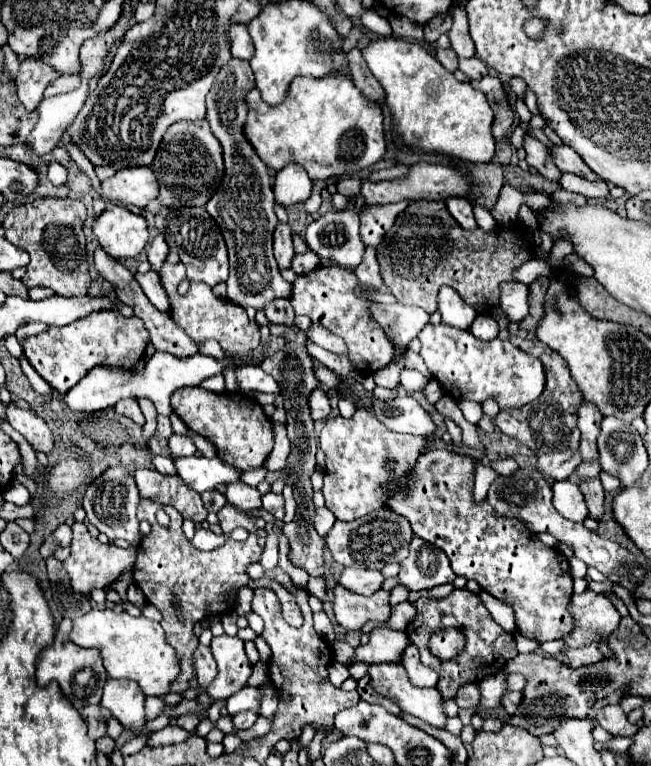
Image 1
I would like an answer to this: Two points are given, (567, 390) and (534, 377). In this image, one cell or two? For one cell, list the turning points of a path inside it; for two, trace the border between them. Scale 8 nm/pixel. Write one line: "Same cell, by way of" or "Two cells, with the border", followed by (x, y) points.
Two cells, with the border (501, 411), (523, 408), (523, 406), (538, 400), (546, 388), (546, 372), (541, 360), (532, 354), (523, 352), (523, 350), (510, 341)

